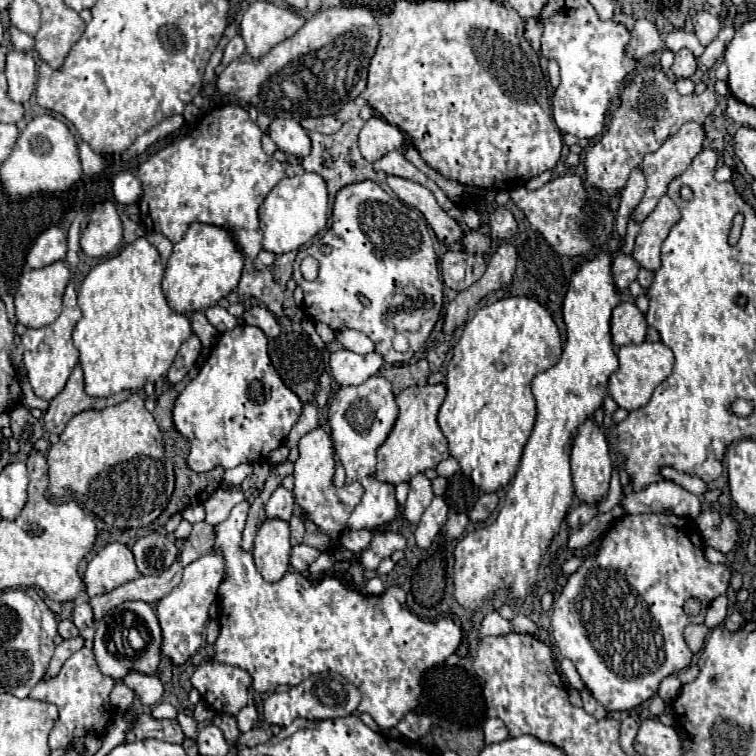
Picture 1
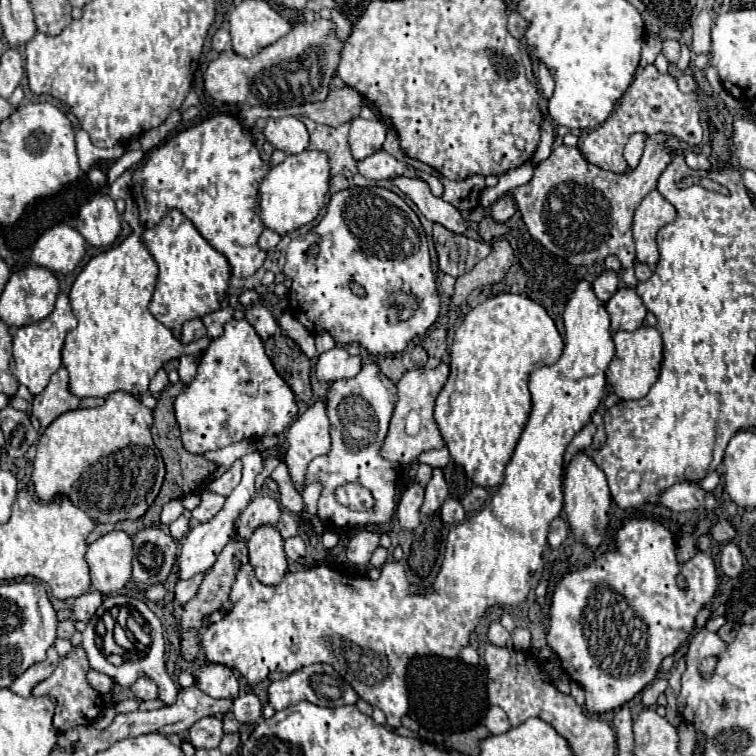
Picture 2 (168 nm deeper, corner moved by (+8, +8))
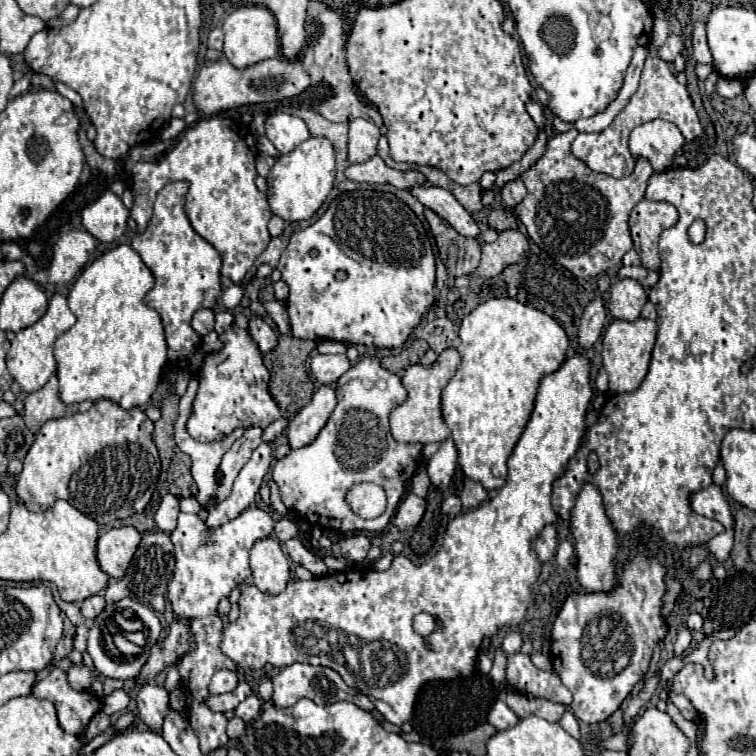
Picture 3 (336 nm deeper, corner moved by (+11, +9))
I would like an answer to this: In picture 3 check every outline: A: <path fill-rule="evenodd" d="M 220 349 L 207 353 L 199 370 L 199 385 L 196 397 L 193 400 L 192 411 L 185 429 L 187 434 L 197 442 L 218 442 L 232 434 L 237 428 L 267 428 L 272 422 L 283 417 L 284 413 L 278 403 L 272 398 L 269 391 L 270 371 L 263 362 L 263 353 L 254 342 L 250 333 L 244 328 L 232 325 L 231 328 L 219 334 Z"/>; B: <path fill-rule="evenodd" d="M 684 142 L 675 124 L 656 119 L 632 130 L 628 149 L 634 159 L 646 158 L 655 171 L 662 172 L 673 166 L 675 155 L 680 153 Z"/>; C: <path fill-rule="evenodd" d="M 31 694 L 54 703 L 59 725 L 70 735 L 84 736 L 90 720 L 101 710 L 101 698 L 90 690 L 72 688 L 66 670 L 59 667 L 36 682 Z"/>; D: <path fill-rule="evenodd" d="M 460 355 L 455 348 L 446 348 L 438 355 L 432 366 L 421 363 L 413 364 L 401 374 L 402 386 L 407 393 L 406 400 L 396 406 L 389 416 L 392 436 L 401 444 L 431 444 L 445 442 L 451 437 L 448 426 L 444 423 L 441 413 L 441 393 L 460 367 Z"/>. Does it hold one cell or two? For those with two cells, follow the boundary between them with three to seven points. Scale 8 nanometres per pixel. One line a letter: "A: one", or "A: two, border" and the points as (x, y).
A: one
B: one
C: one
D: one

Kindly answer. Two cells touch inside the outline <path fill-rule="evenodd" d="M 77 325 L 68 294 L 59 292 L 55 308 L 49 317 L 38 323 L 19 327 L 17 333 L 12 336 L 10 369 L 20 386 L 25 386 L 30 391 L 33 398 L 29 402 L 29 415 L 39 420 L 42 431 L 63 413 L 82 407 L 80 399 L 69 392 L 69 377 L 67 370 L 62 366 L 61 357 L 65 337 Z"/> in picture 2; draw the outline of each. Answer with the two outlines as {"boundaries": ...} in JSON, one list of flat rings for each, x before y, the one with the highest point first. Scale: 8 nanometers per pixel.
{"boundaries":[[[59,292,55,308,49,317,24,325,12,336,12,360,10,369,20,386,25,386,31,396,39,395,45,390,50,377,62,366,61,349,69,331,77,327,78,322,70,305,70,299,65,292]],[[63,366,50,377,45,390,34,395,29,404,29,415,39,420,42,431,63,413,82,407,80,399,69,392,69,377]]]}

